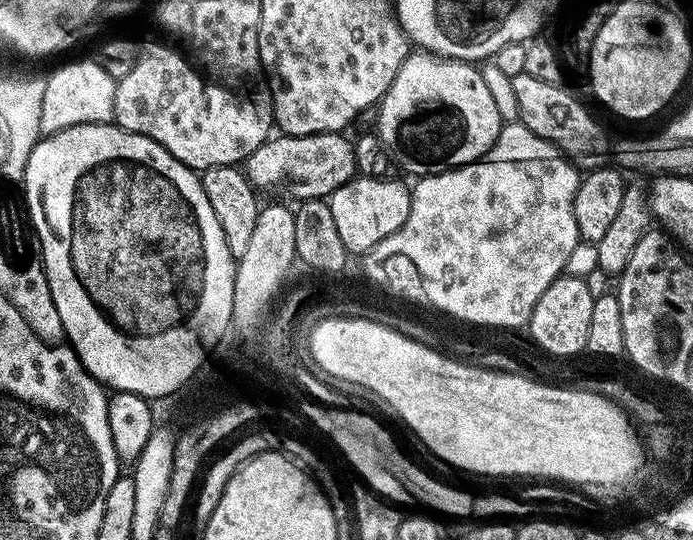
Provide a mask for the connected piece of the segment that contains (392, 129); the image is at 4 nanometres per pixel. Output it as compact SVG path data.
M423 50L413 51L402 62L390 90L380 100L374 131L380 137L380 147L388 153L391 163L396 164L412 178L436 176L440 172L449 172L463 164L475 164L487 157L498 138L502 121L498 109L494 106L493 95L483 82L480 68L475 63L462 60L450 60Z

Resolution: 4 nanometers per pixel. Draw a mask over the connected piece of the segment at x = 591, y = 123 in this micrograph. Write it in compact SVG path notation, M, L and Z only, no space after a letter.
M526 72L513 76L512 82L520 111L519 123L559 148L577 169L599 168L607 161L604 159L608 156L608 136L603 126L567 92L566 87L539 81Z

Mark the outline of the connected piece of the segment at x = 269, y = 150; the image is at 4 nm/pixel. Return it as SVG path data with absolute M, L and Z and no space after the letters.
M339 132L302 136L278 134L248 156L244 173L257 191L274 190L281 185L295 201L327 199L357 175L353 141Z

